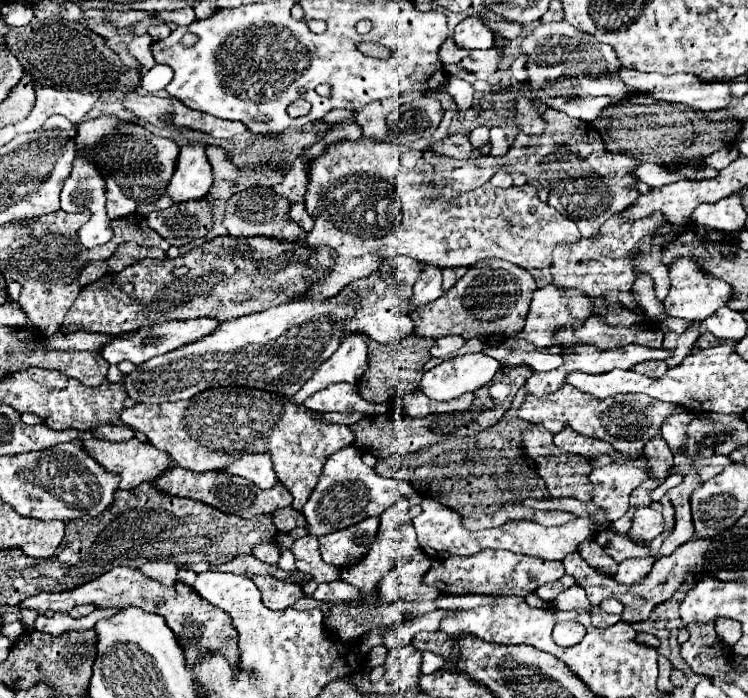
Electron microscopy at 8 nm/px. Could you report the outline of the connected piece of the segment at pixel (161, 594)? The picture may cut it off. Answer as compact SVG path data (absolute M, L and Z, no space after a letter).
M113 568L107 574L71 590L71 592L57 592L57 594L37 594L33 598L23 600L21 604L17 604L17 608L29 608L29 610L37 610L39 614L45 614L47 610L53 612L69 612L73 606L79 604L95 604L99 608L115 608L115 606L139 606L147 612L155 612L161 614L169 628L175 632L179 646L183 648L187 666L195 666L205 654L213 654L213 652L221 652L233 672L239 672L239 634L233 628L231 616L219 608L215 608L213 604L209 604L207 600L203 600L191 586L183 584L183 582L173 582L171 586L161 584L159 580L151 580L149 576L143 576L143 572L135 570L135 568Z

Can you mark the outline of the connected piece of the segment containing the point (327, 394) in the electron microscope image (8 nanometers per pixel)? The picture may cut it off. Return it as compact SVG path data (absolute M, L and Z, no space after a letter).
M337 383L330 384L323 392L315 392L315 396L309 396L303 402L309 410L315 412L363 412L363 414L386 414L390 410L390 405L387 403L377 404L367 402L361 398L356 384Z

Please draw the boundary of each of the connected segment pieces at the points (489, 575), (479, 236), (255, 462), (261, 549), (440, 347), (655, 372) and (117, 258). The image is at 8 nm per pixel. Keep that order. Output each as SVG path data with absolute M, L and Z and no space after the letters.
M483 550L475 556L455 556L445 560L435 560L425 584L437 586L441 594L515 594L527 596L535 592L541 584L555 582L565 574L561 562L551 562L543 558L533 558L527 554L515 554L509 550Z
M339 142L331 144L325 154L315 158L305 194L307 212L315 218L315 226L307 234L307 244L315 246L315 256L309 258L309 264L317 270L329 270L329 274L317 284L311 284L307 296L335 296L347 284L369 276L383 260L397 254L411 256L439 268L473 266L485 258L501 258L531 270L547 268L551 264L551 252L555 244L577 242L581 238L577 226L569 218L539 200L537 188L533 184L511 186L505 190L487 182L471 192L451 192L451 188L447 188L447 192L439 196L439 192L431 188L433 174L433 166L423 160L419 150L391 142Z
M247 454L247 456L241 456L239 460L235 460L227 468L227 472L251 480L255 486L259 486L263 490L273 488L277 484L277 476L273 472L273 466L271 466L271 460L269 460L267 454Z
M269 542L269 544L259 544L259 546L255 548L253 556L255 556L255 558L259 558L261 562L277 564L277 560L279 560L279 556L281 556L281 554L279 554L279 550L277 550L275 542Z
M448 335L441 337L441 340L435 340L433 344L433 356L437 358L447 358L449 354L457 352L463 346L463 338L457 335Z
M651 360L651 362L637 364L633 370L635 370L635 372L639 372L639 374L645 374L645 376L651 376L651 378L659 378L659 376L663 376L669 368L667 368L667 364L665 364L665 362Z
M121 244L115 254L107 260L107 266L111 272L121 272L123 268L143 260L143 258L165 258L165 252L159 248L143 248L139 244Z

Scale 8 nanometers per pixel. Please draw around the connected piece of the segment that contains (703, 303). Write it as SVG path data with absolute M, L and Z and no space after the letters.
M691 258L675 260L675 264L669 266L669 278L671 278L671 290L669 290L667 298L663 300L669 316L703 322L713 312L727 306L727 300L731 300L731 286L725 280L707 276L707 272L703 272L703 268L699 268L699 264L695 264L695 260L691 260Z

